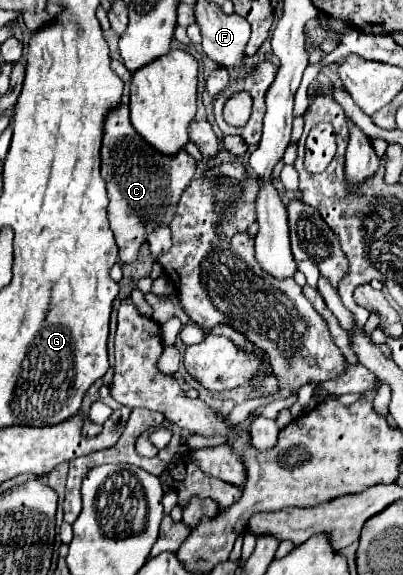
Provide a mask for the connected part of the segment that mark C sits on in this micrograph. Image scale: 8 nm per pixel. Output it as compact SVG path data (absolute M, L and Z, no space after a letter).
M118 60L112 62L112 70L124 82L124 96L122 106L116 112L112 112L112 116L108 116L104 124L102 178L108 186L108 198L110 198L108 220L116 244L120 248L120 264L132 264L136 262L140 246L146 242L148 234L152 234L158 226L166 226L174 218L178 200L196 174L196 160L184 150L172 156L162 154L140 138L140 134L134 130L130 122L130 110L128 110L128 92L132 74Z

